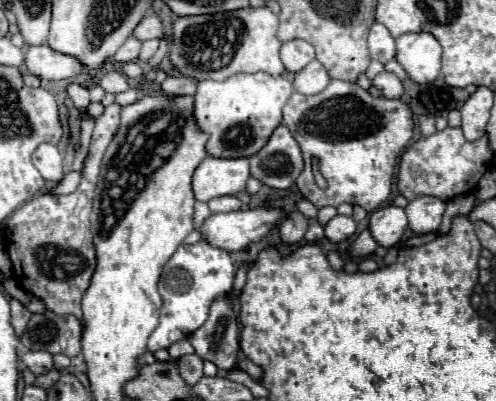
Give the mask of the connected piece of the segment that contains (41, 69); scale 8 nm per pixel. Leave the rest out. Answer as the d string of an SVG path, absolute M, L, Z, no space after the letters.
M49 44L31 46L25 56L27 70L39 78L45 80L63 80L63 78L75 78L81 72L87 72L75 56L67 56L61 52L55 52Z

